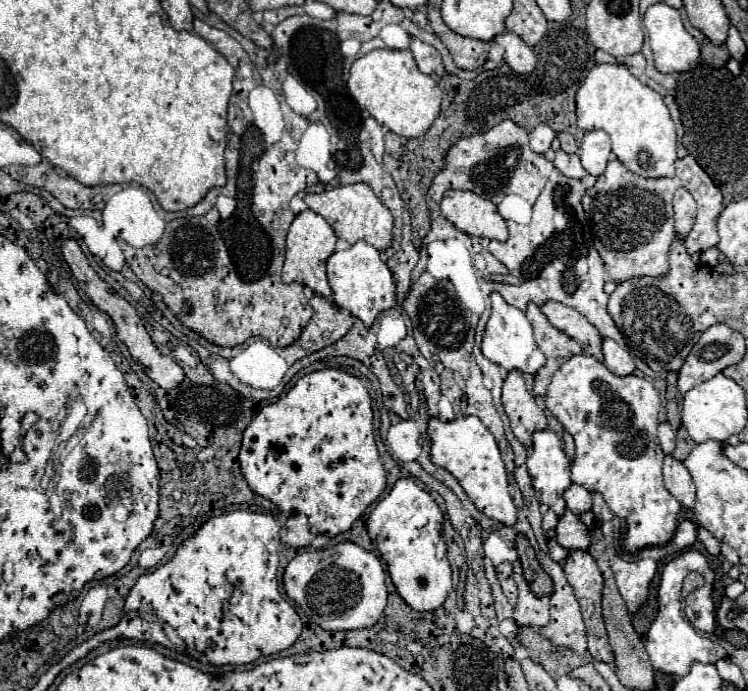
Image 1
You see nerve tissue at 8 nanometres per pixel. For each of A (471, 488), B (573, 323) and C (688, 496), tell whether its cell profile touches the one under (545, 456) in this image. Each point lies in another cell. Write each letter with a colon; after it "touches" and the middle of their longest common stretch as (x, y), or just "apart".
A: apart
B: apart
C: apart

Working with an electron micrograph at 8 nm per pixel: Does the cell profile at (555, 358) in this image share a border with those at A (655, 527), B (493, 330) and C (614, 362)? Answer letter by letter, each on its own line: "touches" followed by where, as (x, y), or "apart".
A: touches (558, 370)
B: touches (536, 343)
C: apart

